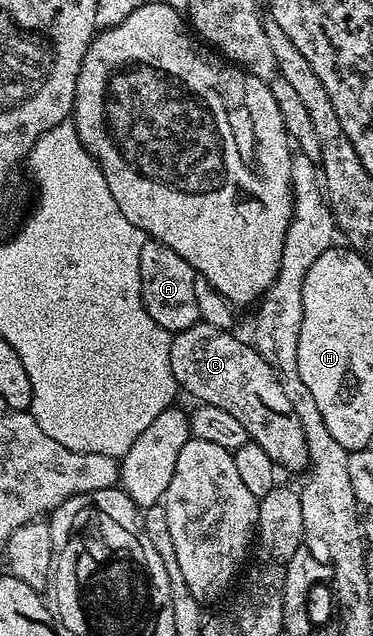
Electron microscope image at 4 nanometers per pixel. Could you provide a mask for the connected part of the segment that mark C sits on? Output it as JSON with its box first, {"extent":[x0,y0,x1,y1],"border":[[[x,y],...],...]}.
{"extent":[169,321,308,472],"border":[[[202,321],[194,323],[189,329],[177,331],[172,334],[171,348],[169,349],[169,365],[173,369],[173,377],[180,388],[183,387],[199,403],[217,405],[230,413],[237,421],[241,421],[250,442],[261,445],[265,453],[280,468],[287,471],[302,472],[308,466],[307,442],[305,441],[305,429],[301,429],[301,421],[297,413],[293,413],[293,404],[289,397],[285,397],[285,389],[277,377],[277,373],[257,353],[250,342],[238,339],[230,330],[214,328],[213,325]]]}

